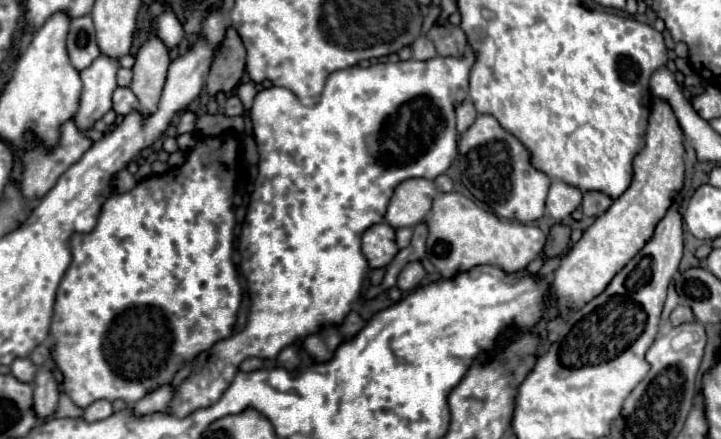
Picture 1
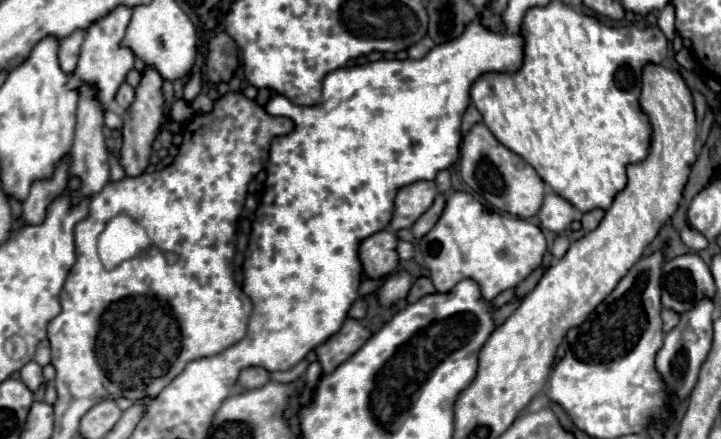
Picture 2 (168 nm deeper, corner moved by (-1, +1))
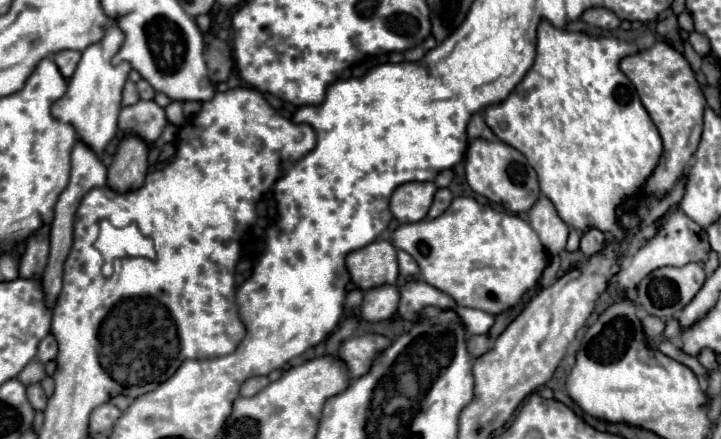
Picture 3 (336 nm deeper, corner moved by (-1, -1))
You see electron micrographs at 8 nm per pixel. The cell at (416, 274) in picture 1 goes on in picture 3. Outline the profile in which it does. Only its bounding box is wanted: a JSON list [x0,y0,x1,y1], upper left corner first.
[360,286,400,322]

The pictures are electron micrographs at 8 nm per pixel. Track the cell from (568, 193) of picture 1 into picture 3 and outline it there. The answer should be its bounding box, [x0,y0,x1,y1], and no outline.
[530,196,568,256]

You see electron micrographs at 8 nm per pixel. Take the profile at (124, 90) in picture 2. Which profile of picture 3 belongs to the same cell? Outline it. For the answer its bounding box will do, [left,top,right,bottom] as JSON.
[122,80,140,106]

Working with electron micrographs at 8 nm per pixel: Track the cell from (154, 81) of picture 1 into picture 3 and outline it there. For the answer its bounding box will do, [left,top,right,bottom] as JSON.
[106,136,148,192]

